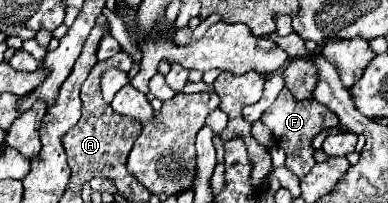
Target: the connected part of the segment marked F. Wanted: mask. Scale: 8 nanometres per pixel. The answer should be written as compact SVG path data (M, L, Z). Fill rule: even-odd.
M284 88L278 98L274 100L274 104L262 114L262 122L270 128L272 136L278 140L278 146L284 148L286 152L286 168L290 172L294 172L298 178L304 178L310 168L316 164L314 162L314 148L312 148L312 140L314 136L324 130L324 128L332 128L338 124L338 118L332 110L328 110L326 106L322 106L320 102L312 100L312 102L296 102L292 98L292 94L288 94L288 88Z

